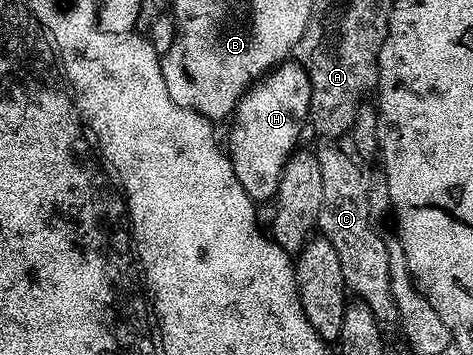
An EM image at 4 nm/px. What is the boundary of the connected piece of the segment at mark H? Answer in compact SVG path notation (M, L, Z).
M283 60L270 72L251 83L235 106L235 112L230 119L231 135L225 138L225 153L231 159L231 168L241 186L256 203L274 199L279 187L279 177L287 163L287 157L300 145L299 137L303 134L311 113L311 75L292 60Z

